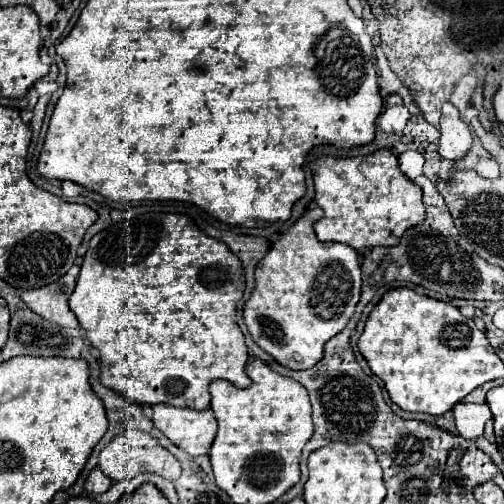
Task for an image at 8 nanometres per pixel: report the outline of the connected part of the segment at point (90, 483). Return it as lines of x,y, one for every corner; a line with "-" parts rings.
96,467
96,469
92,469
92,473
88,475
84,487
86,487
88,493
104,493
104,491
110,489
110,485
112,485
112,481
110,481
108,477
104,477
102,471

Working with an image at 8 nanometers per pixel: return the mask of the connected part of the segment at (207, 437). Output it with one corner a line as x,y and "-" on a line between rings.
168,405
152,407
154,427
162,431
176,447
190,455
208,455
216,435
216,419
212,409
194,411

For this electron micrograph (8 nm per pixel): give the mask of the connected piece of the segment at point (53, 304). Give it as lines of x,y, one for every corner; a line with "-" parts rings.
72,275
60,277
56,283
50,283
40,289
22,291
22,301
46,321
60,325
60,327
78,327
76,315
68,307
68,299
74,291
76,279

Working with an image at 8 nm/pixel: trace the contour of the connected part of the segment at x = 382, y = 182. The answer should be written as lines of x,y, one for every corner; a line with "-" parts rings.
380,149
366,157
318,157
312,165
314,169
314,185
316,185
316,205
324,209
324,217
314,225
316,237
324,243
344,243
356,249
358,253
372,249
372,247
394,247
400,243
400,237
410,227
416,227
424,221
424,205
422,205
422,191
416,183
404,177
398,167
398,159
390,153
390,149

